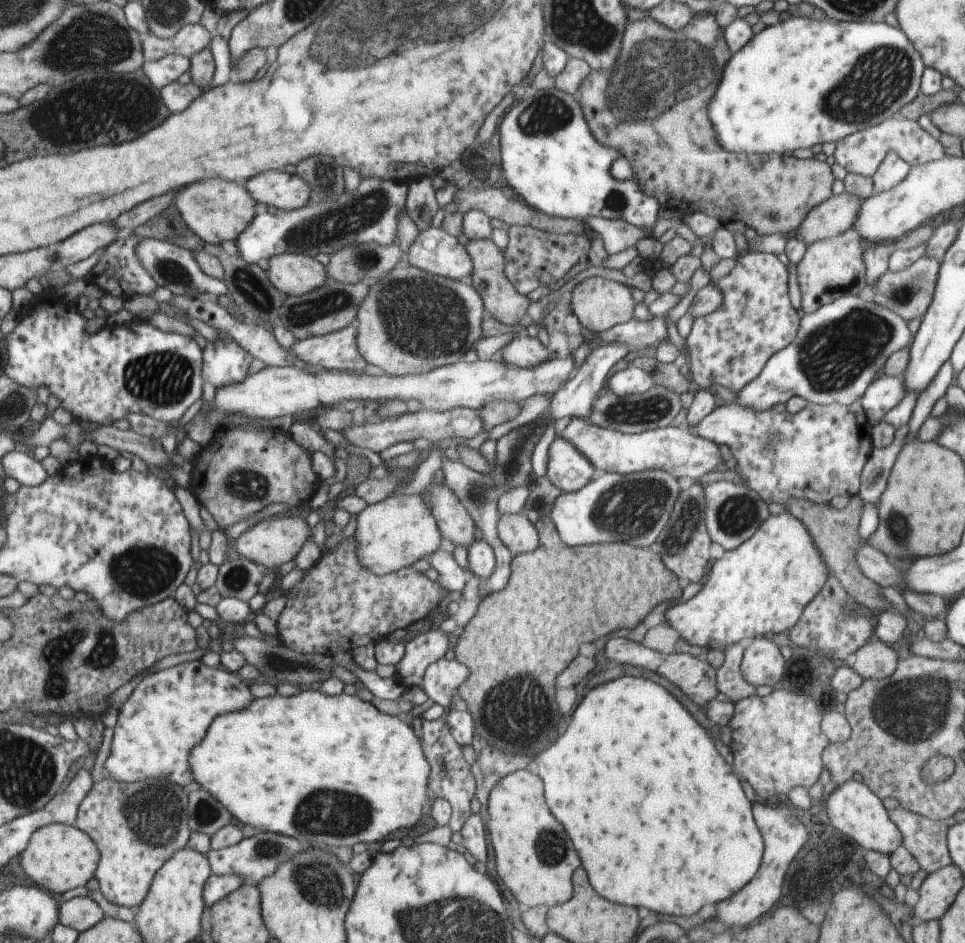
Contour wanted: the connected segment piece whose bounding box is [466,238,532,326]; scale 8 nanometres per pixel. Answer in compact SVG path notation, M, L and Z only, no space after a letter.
M472 239L466 245L468 254L472 259L474 270L472 275L472 285L482 297L483 307L492 314L493 318L504 325L514 325L524 322L527 316L528 306L532 303L527 295L516 291L508 280L505 272L505 256L503 251L490 239Z

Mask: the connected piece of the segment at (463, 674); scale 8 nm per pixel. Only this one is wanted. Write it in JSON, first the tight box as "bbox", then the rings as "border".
{"bbox":[420,658,470,710],"border":[[[442,658],[427,666],[420,687],[428,698],[448,710],[452,707],[452,692],[469,676],[470,671],[456,659]]]}

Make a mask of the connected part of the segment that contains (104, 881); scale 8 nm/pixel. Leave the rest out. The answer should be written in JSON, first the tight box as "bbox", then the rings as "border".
{"bbox":[75,776,190,909],"border":[[[105,776],[94,783],[80,803],[75,826],[94,838],[98,846],[102,846],[102,866],[98,866],[97,879],[100,891],[110,902],[129,909],[142,904],[158,869],[166,864],[174,852],[186,848],[190,838],[188,813],[188,794],[182,790],[182,786],[169,780],[144,779],[125,783]]]}

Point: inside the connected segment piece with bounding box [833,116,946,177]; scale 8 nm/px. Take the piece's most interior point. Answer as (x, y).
(861, 152)

